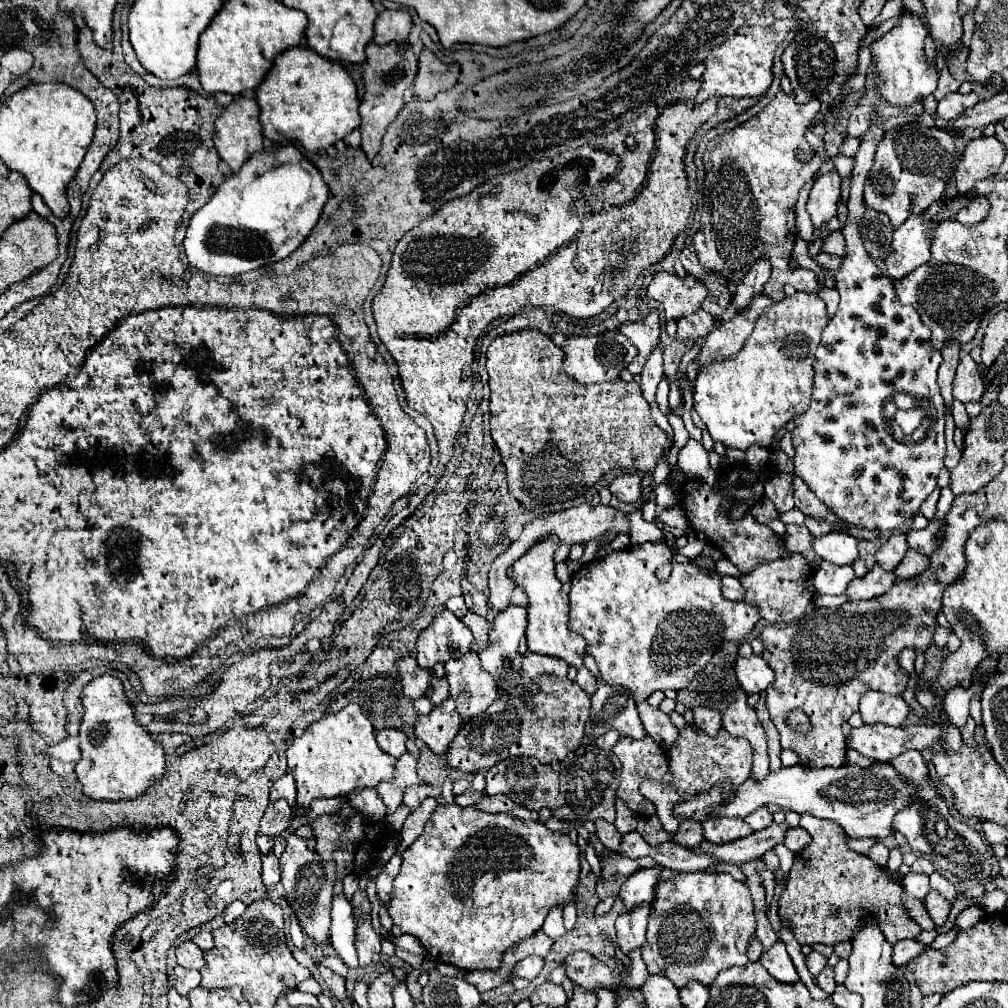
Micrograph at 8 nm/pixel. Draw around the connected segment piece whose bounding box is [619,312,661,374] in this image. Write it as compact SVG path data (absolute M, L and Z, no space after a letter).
M649 312L643 320L637 322L625 322L619 326L619 332L625 334L633 346L639 350L637 358L633 358L633 362L627 366L627 370L631 374L641 374L643 364L647 354L659 344L659 312Z

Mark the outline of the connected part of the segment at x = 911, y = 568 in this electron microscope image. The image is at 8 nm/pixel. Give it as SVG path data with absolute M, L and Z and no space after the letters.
M909 550L905 554L905 558L897 564L895 574L897 574L897 578L913 578L913 576L921 574L927 566L929 566L929 558L927 556L917 554L915 550Z

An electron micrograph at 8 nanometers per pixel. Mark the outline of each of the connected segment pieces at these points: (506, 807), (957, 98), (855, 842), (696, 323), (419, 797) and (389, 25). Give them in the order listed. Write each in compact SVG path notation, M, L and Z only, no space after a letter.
M505 794L485 796L485 798L477 804L477 808L479 808L479 810L485 810L485 812L505 812L505 814L513 814L513 816L523 818L523 820L537 820L537 818L539 818L537 812L525 810L525 806L517 806L513 800L505 798Z
M953 92L953 94L947 94L939 106L937 106L937 114L943 118L943 120L957 120L969 106L975 106L977 102L981 100L981 96L977 92L969 92L969 94L959 94L959 92Z
M847 836L847 846L851 846L853 852L861 852L861 854L865 854L875 842L877 840L873 840L873 838L849 838Z
M703 308L697 310L697 314L689 314L689 318L681 318L681 322L677 322L677 340L693 340L693 342L703 342L703 340L697 340L697 338L705 338L713 326L715 326L715 320L709 312L705 312Z
M429 784L409 786L409 788L405 790L405 794L403 794L403 804L405 804L411 812L415 812L425 798L429 798L429 796L437 798L439 794L441 794L441 788L435 788L435 786L429 786Z
M405 8L401 10L381 10L375 20L375 36L373 42L377 44L389 44L389 42L401 42L401 46L407 42L411 30L411 16Z

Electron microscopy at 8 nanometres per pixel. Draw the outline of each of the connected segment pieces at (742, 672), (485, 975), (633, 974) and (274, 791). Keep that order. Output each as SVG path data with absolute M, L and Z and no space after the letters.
M751 654L749 658L735 658L735 676L741 682L747 694L761 692L773 682L773 670L759 654Z
M479 970L479 972L469 972L465 976L467 982L471 982L481 994L491 990L491 988L497 988L501 986L503 982L507 982L505 978L509 978L511 970L509 972L503 972L503 970L497 970L497 972L489 972L489 970Z
M639 950L629 952L629 956L631 956L631 960L633 960L633 964L627 966L627 972L629 972L629 980L631 980L631 982L625 982L625 984L635 986L635 988L641 988L641 986L645 984L645 978L649 978L649 970L647 970L647 966L645 966L645 962L643 962Z
M285 772L271 786L271 802L279 800L279 798L285 798L289 802L289 806L295 806L295 782L293 782L293 774L289 774L289 772Z

